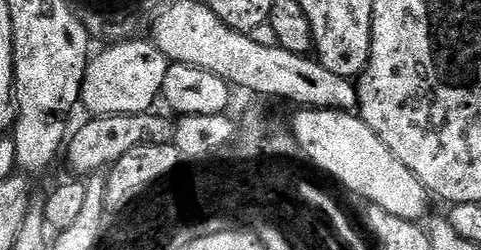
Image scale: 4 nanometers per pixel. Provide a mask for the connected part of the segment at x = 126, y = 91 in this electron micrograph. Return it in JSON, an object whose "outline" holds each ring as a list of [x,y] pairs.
{"outline":[[[128,40],[109,44],[108,49],[100,54],[97,52],[87,63],[80,101],[91,116],[135,115],[150,111],[161,96],[169,59],[149,40]]]}

